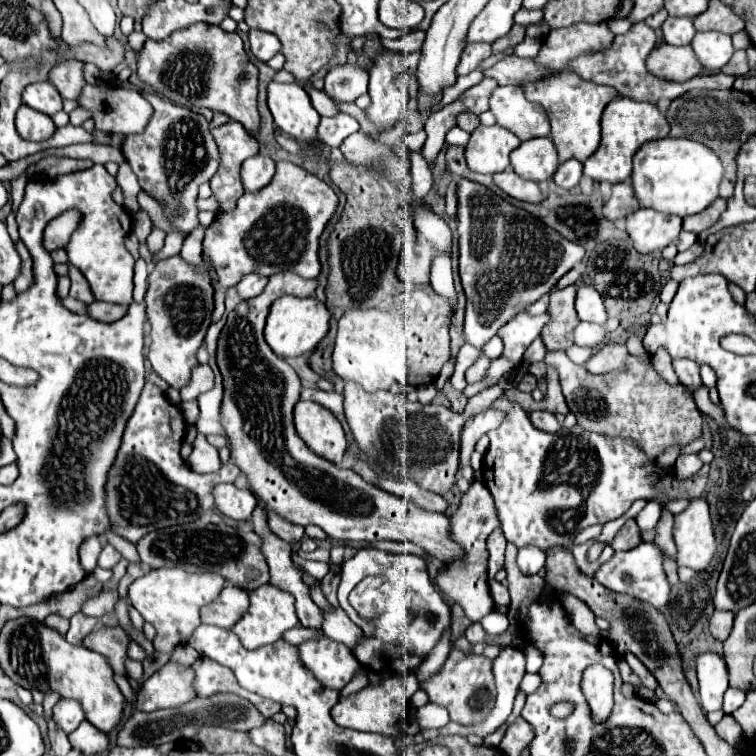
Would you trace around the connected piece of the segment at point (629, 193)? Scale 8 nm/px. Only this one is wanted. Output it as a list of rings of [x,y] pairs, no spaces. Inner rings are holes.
[[[624,180],[624,182],[612,186],[612,196],[604,204],[602,212],[604,212],[604,218],[618,220],[618,218],[626,218],[630,212],[634,212],[638,208],[640,208],[640,204],[638,204],[638,200],[634,196],[632,182]]]

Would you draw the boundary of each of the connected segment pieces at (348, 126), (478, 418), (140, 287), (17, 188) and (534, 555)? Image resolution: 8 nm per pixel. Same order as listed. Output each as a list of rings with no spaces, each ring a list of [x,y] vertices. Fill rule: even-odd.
[[[338,112],[332,118],[322,118],[322,122],[318,126],[318,136],[320,136],[322,144],[336,148],[342,144],[344,138],[348,138],[350,134],[354,134],[358,130],[360,130],[360,124],[354,116]]]
[[[486,410],[482,414],[472,416],[472,420],[464,426],[462,430],[462,454],[460,454],[460,462],[468,464],[470,462],[470,454],[478,442],[480,436],[484,436],[486,432],[490,432],[492,428],[498,428],[504,422],[504,412],[500,410]]]
[[[142,258],[136,260],[134,266],[134,302],[142,302],[144,294],[146,294],[146,278],[148,278],[148,270],[146,270],[146,262]]]
[[[24,172],[21,176],[18,178],[12,179],[10,181],[11,183],[11,199],[12,199],[12,212],[16,214],[18,211],[18,206],[22,202],[25,186],[27,184],[28,180],[26,177],[26,172]]]
[[[526,546],[518,550],[518,568],[520,572],[524,572],[524,576],[538,574],[544,568],[544,562],[546,554],[536,546]]]

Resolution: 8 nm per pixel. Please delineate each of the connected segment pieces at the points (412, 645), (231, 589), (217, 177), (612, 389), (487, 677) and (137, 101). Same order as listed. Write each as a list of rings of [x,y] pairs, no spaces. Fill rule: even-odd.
[[[374,548],[358,550],[354,558],[342,564],[342,582],[338,586],[338,600],[344,612],[364,632],[364,640],[360,640],[360,644],[352,650],[352,654],[366,668],[372,664],[374,656],[386,656],[386,652],[394,654],[394,652],[400,652],[400,648],[408,650],[410,654],[416,654],[418,660],[424,660],[430,654],[430,650],[438,644],[442,632],[452,624],[450,608],[442,600],[436,586],[432,584],[424,558],[414,554],[392,554],[392,552],[382,552]],[[368,574],[382,574],[384,580],[388,582],[388,598],[386,598],[384,614],[378,616],[376,620],[360,618],[360,614],[348,602],[350,588],[354,588]],[[389,578],[396,578],[396,581],[393,582]]]
[[[226,586],[220,596],[214,600],[214,604],[206,604],[200,610],[202,624],[212,624],[220,628],[232,628],[242,614],[248,610],[248,592],[236,586]]]
[[[226,122],[218,128],[212,128],[212,138],[216,140],[220,166],[210,180],[214,198],[222,204],[220,212],[236,206],[236,200],[244,194],[240,180],[240,166],[246,158],[258,154],[258,142],[252,138],[240,122]]]
[[[548,350],[544,362],[558,372],[566,404],[582,428],[606,436],[630,438],[652,462],[666,448],[674,444],[688,446],[702,436],[702,414],[684,386],[670,386],[652,366],[642,364],[634,356],[628,358],[626,370],[602,376],[594,376],[584,366],[574,364],[566,352]]]
[[[456,646],[450,650],[442,668],[432,678],[420,682],[420,688],[430,696],[430,702],[442,704],[448,710],[450,720],[466,726],[478,724],[480,720],[484,720],[484,716],[488,716],[488,712],[494,708],[494,702],[496,702],[492,660],[478,654],[462,652]]]
[[[86,84],[84,92],[78,98],[78,104],[92,112],[96,128],[106,134],[118,134],[118,132],[126,134],[126,136],[140,134],[140,132],[144,132],[148,120],[152,118],[152,106],[138,90],[128,90],[128,88],[120,88],[120,86],[112,86],[112,84],[106,88]]]

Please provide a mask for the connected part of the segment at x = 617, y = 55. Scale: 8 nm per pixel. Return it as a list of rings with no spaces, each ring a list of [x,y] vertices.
[[[638,22],[626,34],[616,36],[612,48],[608,48],[604,52],[586,54],[586,56],[576,58],[572,62],[572,70],[576,70],[576,74],[582,76],[584,80],[590,80],[594,84],[612,86],[622,96],[628,96],[628,98],[638,100],[638,102],[652,102],[652,104],[656,104],[660,98],[674,100],[674,98],[682,96],[684,92],[698,90],[698,88],[708,88],[708,90],[726,90],[726,88],[732,88],[734,78],[728,76],[728,74],[722,74],[722,72],[710,74],[710,76],[696,76],[690,82],[666,82],[666,80],[660,80],[660,78],[652,76],[646,70],[646,56],[650,54],[650,50],[654,48],[654,44],[656,44],[654,30],[648,28],[644,22]]]

